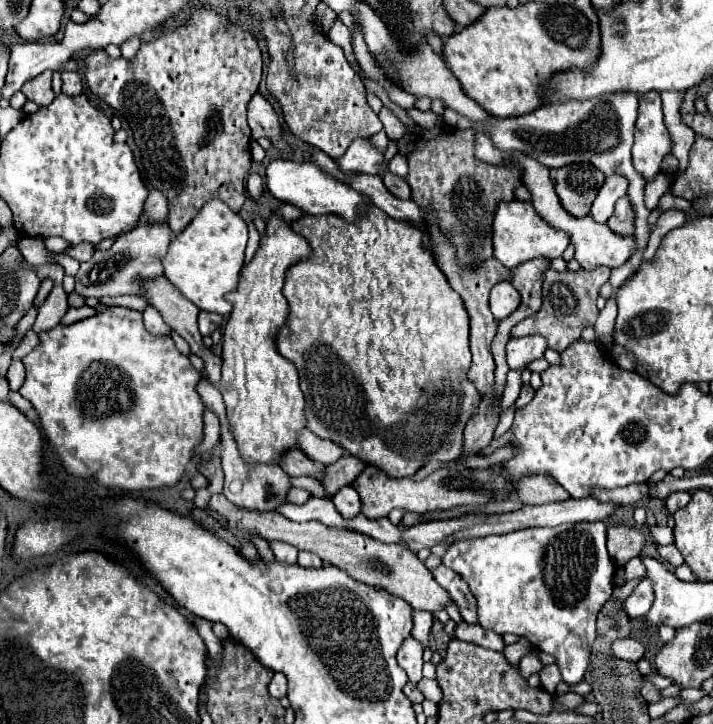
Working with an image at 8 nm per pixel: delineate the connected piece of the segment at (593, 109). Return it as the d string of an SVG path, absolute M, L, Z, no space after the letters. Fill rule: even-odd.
M610 92L588 100L568 100L544 104L538 110L516 116L516 118L494 118L490 116L482 128L490 136L498 150L516 150L528 154L548 168L560 168L572 162L590 162L598 170L608 174L624 174L630 182L628 198L636 212L636 240L638 250L648 242L648 210L644 206L644 178L636 174L632 166L632 144L634 144L634 122L638 118L638 94L634 92Z

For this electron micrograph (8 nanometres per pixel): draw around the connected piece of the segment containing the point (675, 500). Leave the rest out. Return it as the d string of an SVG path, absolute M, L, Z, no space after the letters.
M674 492L674 494L670 494L666 498L666 508L670 512L676 512L676 510L684 508L688 502L690 502L690 494L688 492Z

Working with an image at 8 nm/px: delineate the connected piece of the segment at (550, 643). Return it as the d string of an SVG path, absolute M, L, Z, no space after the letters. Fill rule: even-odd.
M576 522L556 528L526 528L508 534L456 540L446 550L442 564L468 582L478 600L478 620L482 628L522 636L538 650L556 656L562 682L572 686L584 678L588 654L596 638L596 614L612 594L614 564L606 550L606 530L604 522Z

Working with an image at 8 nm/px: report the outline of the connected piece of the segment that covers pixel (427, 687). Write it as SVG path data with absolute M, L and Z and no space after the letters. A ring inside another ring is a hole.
M422 678L422 680L418 682L418 688L420 688L420 692L424 694L424 698L428 698L428 700L432 700L432 702L436 702L436 704L442 700L442 690L440 690L440 686L438 686L436 680L426 680L426 678Z

